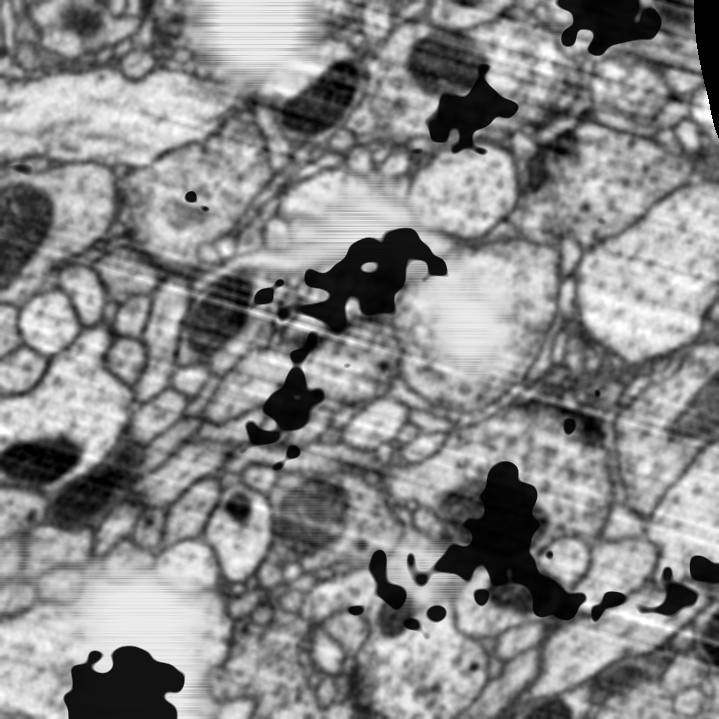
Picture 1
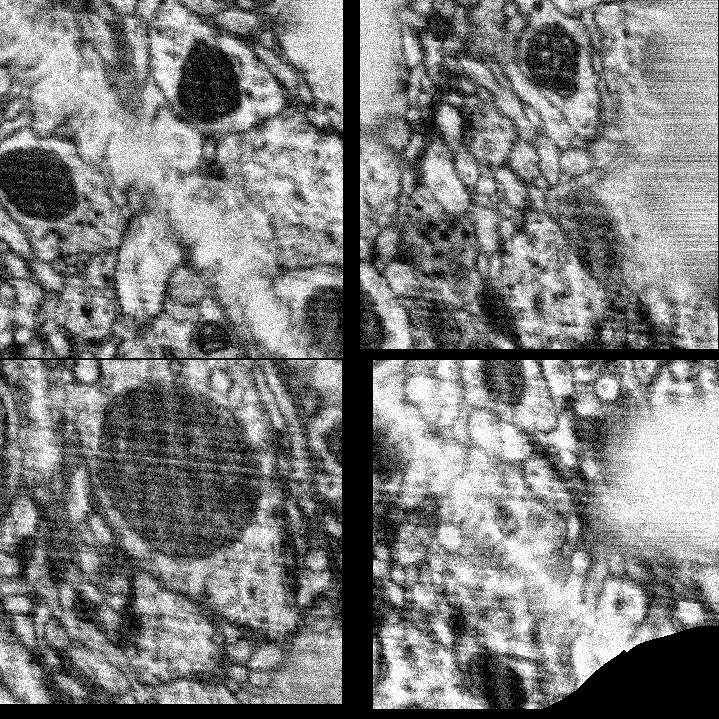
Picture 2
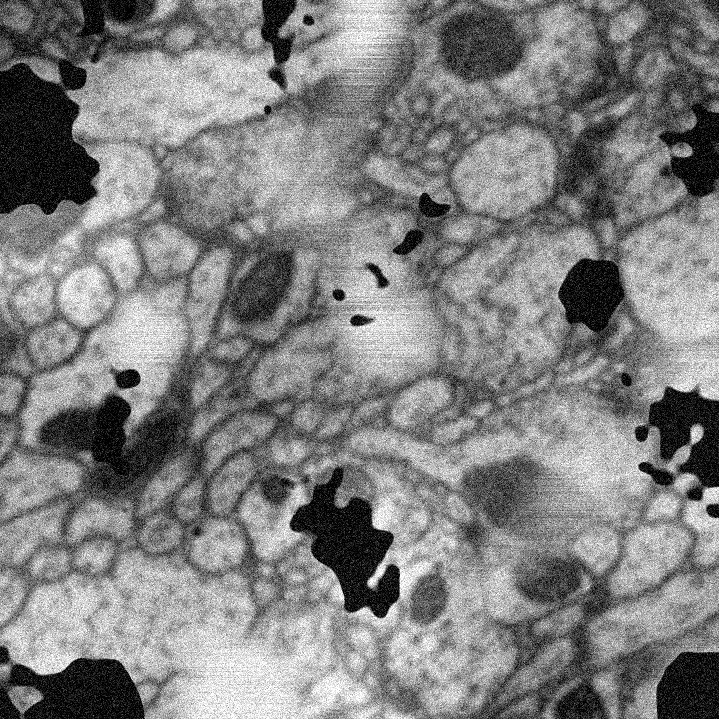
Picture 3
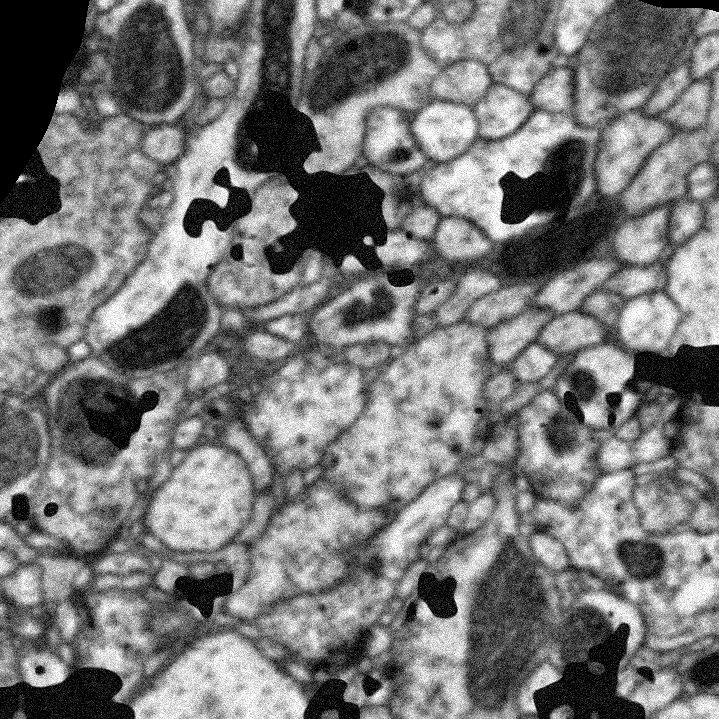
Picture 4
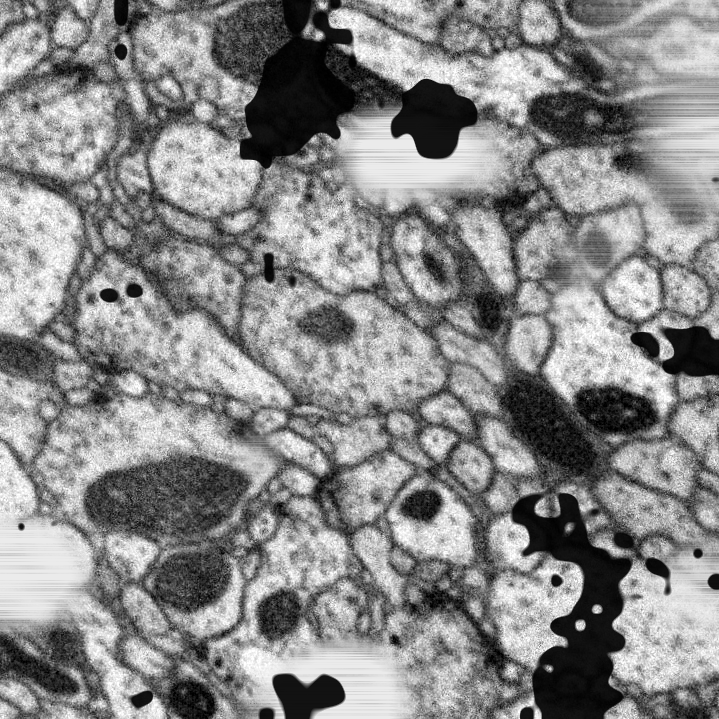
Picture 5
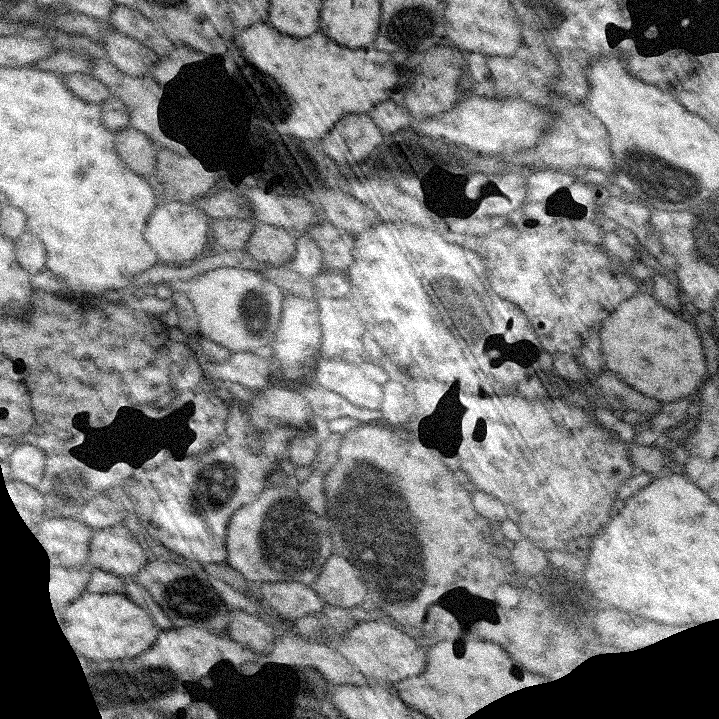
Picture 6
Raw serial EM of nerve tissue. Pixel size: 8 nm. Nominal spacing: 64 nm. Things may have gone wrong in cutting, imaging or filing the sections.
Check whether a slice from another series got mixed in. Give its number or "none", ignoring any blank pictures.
2

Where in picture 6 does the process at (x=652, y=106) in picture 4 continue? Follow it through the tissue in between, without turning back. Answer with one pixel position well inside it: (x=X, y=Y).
(x=132, y=24)

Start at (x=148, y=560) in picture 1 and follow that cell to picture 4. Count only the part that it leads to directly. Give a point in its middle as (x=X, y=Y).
(x=627, y=282)

